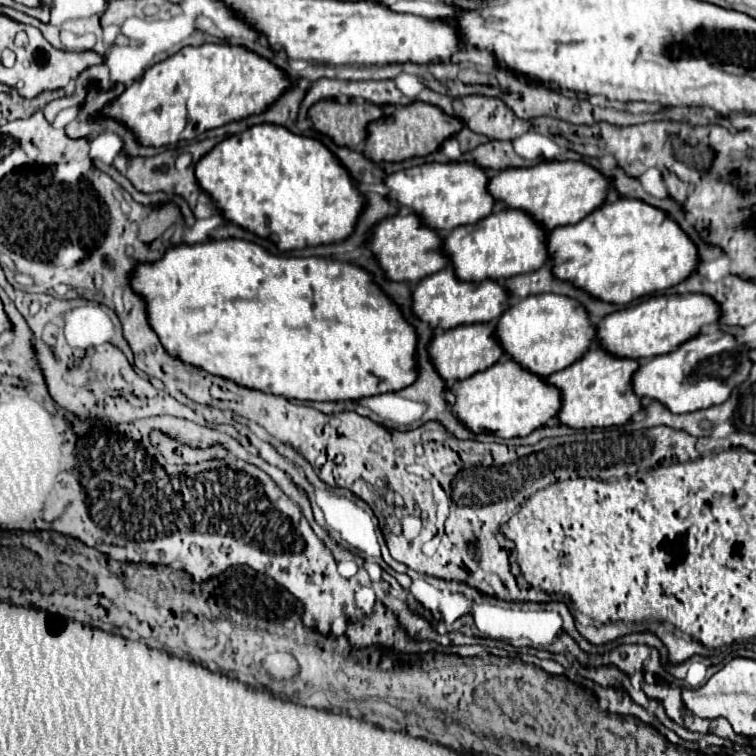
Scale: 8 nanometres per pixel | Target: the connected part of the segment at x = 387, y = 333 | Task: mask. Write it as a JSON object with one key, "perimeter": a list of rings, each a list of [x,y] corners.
{"perimeter":[[[211,239],[195,245],[173,245],[165,251],[161,259],[153,263],[137,263],[129,275],[129,285],[133,293],[137,293],[145,301],[149,325],[171,357],[177,357],[187,365],[201,367],[203,371],[229,379],[241,387],[299,401],[355,401],[369,395],[399,391],[401,387],[413,383],[413,355],[417,343],[413,327],[403,319],[399,307],[371,281],[371,275],[351,263],[329,261],[323,257],[277,257],[267,253],[263,247],[243,239]]]}

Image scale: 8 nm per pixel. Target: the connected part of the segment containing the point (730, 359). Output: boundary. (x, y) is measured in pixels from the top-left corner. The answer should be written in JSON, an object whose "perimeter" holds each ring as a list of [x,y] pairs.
{"perimeter":[[[718,323],[703,326],[699,335],[681,343],[669,355],[639,361],[639,367],[631,377],[633,393],[641,399],[657,399],[671,413],[691,413],[719,405],[729,399],[731,389],[747,379],[751,359],[745,353],[747,347],[737,343],[735,337],[723,333]]]}

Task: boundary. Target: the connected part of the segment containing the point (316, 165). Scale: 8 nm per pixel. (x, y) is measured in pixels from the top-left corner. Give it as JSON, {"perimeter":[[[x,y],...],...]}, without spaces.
{"perimeter":[[[269,123],[251,125],[243,133],[231,135],[217,143],[197,161],[195,179],[197,185],[211,197],[223,219],[251,231],[257,237],[273,237],[279,251],[343,241],[349,231],[353,231],[357,215],[365,205],[345,167],[337,167],[337,163],[333,163],[333,155],[329,155],[329,149],[323,143],[293,135],[285,127]]]}

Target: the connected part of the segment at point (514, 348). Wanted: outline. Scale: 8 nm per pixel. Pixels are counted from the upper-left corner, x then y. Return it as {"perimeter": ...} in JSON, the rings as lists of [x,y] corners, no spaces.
{"perimeter":[[[545,293],[511,303],[495,323],[495,339],[503,353],[525,371],[545,377],[553,371],[561,371],[561,367],[569,367],[581,351],[587,351],[595,341],[595,327],[575,299]]]}

